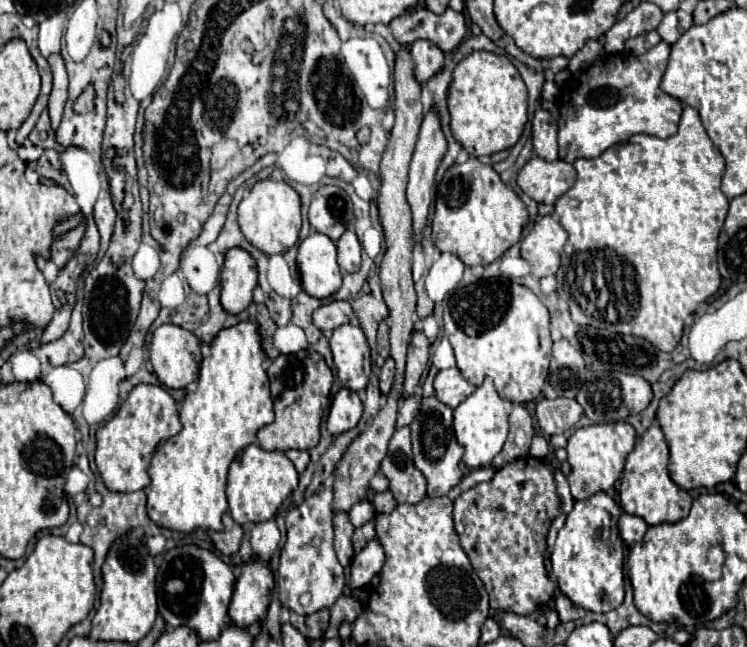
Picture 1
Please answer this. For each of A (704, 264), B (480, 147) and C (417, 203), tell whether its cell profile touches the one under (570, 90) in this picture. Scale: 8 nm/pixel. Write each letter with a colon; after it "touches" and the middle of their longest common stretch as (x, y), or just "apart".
A: touches (633, 135)
B: apart
C: apart

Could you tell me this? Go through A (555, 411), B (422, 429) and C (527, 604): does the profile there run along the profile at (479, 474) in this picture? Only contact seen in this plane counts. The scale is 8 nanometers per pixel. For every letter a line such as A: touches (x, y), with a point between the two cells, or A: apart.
A: apart
B: touches (458, 482)
C: touches (475, 485)

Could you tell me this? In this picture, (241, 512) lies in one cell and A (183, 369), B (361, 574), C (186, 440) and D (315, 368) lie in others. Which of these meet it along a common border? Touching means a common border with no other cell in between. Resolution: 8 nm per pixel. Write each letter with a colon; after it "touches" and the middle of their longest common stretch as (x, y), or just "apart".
A: apart
B: apart
C: touches (228, 472)
D: touches (269, 450)

